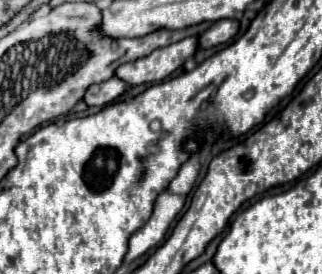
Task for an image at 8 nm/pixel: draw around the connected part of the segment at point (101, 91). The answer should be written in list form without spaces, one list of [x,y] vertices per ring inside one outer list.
[[[112,77],[104,83],[98,83],[98,85],[90,85],[84,93],[84,103],[90,105],[90,107],[104,107],[112,101],[116,101],[126,89],[126,83],[120,81],[118,77]]]

